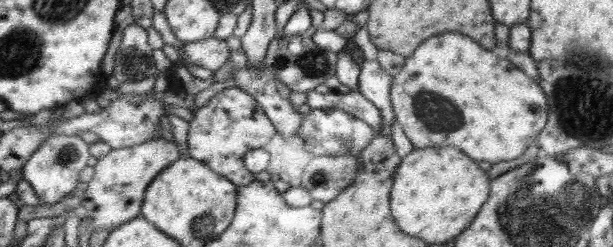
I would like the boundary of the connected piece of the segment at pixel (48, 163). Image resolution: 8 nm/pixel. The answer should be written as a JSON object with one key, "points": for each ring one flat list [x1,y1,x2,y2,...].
{"points":[[55,134,55,137,43,142,43,146,34,153,31,161,27,162,23,169,24,178,41,194,41,204,59,203,78,191,77,184,81,181,82,172,89,167,91,156,91,144,81,135]]}

